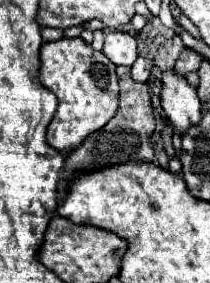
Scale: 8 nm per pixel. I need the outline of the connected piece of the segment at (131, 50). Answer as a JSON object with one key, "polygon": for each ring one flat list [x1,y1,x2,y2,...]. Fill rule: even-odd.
{"polygon":[[108,32,104,40,104,54,110,58,112,64,124,64,132,66,134,60,138,58,136,50,138,42,126,34,126,32]]}

